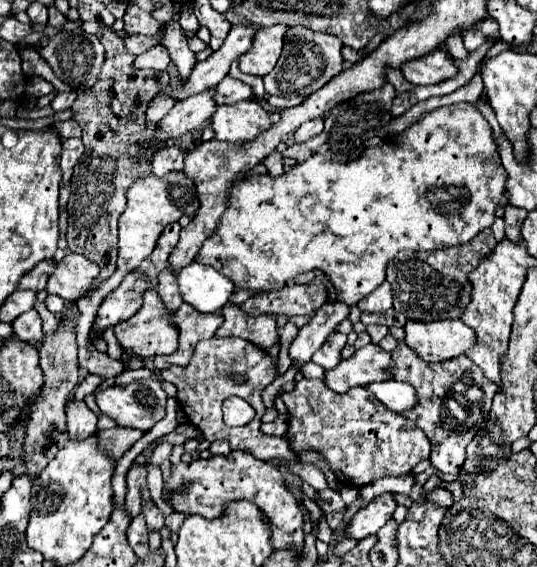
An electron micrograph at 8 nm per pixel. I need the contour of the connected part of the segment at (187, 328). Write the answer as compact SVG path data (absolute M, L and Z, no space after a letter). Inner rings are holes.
M182 304L172 316L172 324L176 324L176 330L180 332L178 350L168 356L154 356L154 366L158 370L164 370L166 366L174 364L188 366L194 346L204 338L212 338L222 322L222 314L202 314L188 304Z

